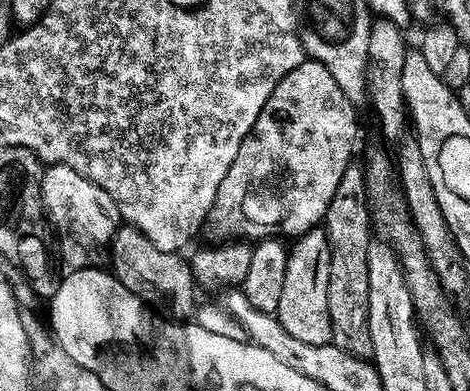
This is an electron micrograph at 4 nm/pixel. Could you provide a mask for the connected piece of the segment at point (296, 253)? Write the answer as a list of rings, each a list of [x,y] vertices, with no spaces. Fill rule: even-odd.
[[[322,226],[298,236],[290,244],[285,265],[285,286],[281,289],[281,305],[277,318],[291,337],[306,345],[330,344],[335,339],[335,330],[329,317],[329,277],[331,276],[332,241]]]

